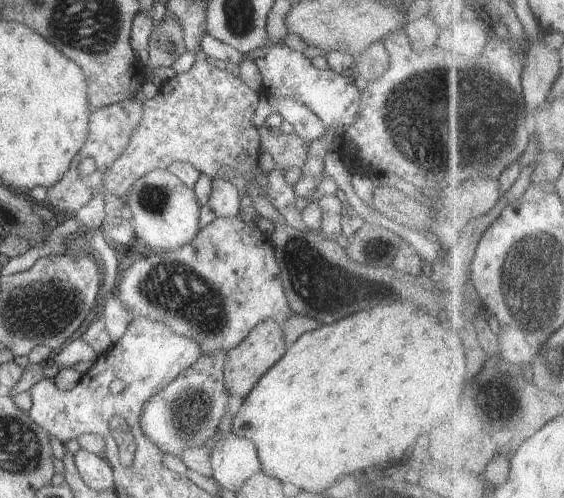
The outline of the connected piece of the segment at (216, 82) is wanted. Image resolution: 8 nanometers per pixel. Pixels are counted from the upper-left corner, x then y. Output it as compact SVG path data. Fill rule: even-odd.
M196 61L188 72L170 77L162 84L156 96L143 102L143 115L140 124L134 129L128 146L122 156L115 160L105 171L102 193L109 192L126 200L131 186L146 173L156 169L167 169L172 163L188 163L197 168L211 181L222 179L237 189L240 199L239 214L243 221L256 222L260 215L256 211L248 193L248 184L256 180L261 191L268 198L269 174L260 169L261 136L253 121L260 94L250 89L242 79L233 76L223 67L210 61Z

